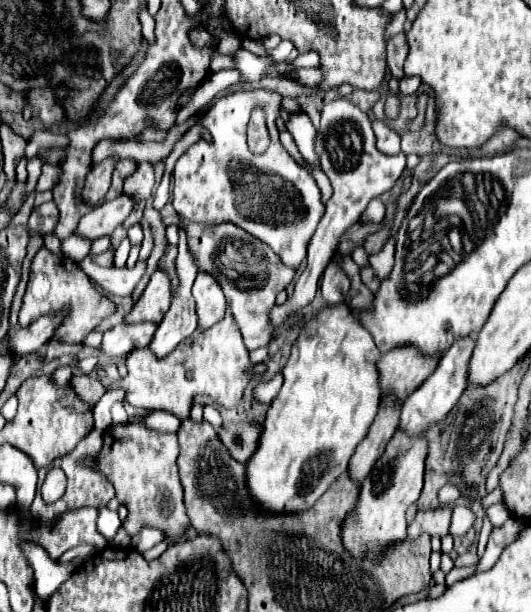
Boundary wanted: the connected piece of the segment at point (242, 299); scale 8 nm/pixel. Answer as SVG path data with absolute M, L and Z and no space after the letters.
M183 218L179 220L185 224L187 244L195 250L195 258L199 258L199 270L207 270L207 274L211 274L223 288L247 350L267 346L271 340L271 306L275 306L277 294L293 280L295 270L285 266L267 244L251 238L251 234L231 222L203 226L185 222Z

